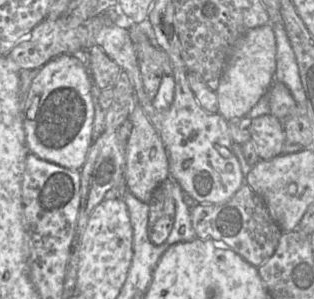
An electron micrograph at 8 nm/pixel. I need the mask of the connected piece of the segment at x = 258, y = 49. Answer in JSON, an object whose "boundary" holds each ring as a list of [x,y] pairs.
{"boundary":[[[271,23],[253,28],[240,36],[230,49],[218,88],[218,113],[227,121],[245,117],[270,89],[276,72],[276,40]]]}

